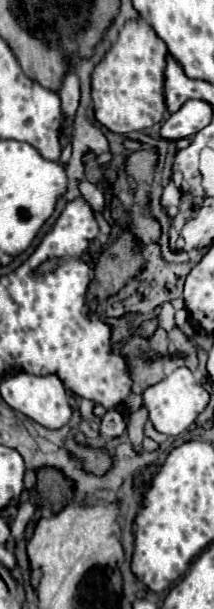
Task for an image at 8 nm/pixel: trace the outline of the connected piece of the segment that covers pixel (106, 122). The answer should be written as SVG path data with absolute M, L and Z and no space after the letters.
M144 19L128 21L104 61L92 73L96 119L114 133L130 133L156 125L166 113L164 67L168 49Z

